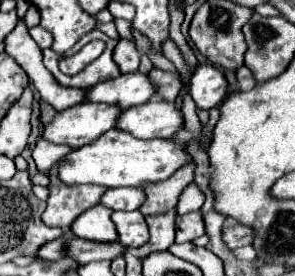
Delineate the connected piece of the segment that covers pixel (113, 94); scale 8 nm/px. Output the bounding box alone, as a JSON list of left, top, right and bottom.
[87,71,157,109]

